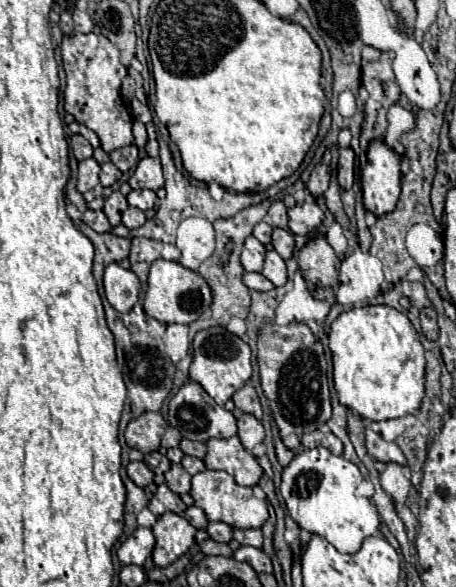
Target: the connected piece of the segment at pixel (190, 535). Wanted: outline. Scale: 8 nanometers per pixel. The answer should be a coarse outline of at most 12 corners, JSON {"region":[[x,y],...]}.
{"region":[[174,512],[152,526],[160,568],[186,554],[196,528]]}

